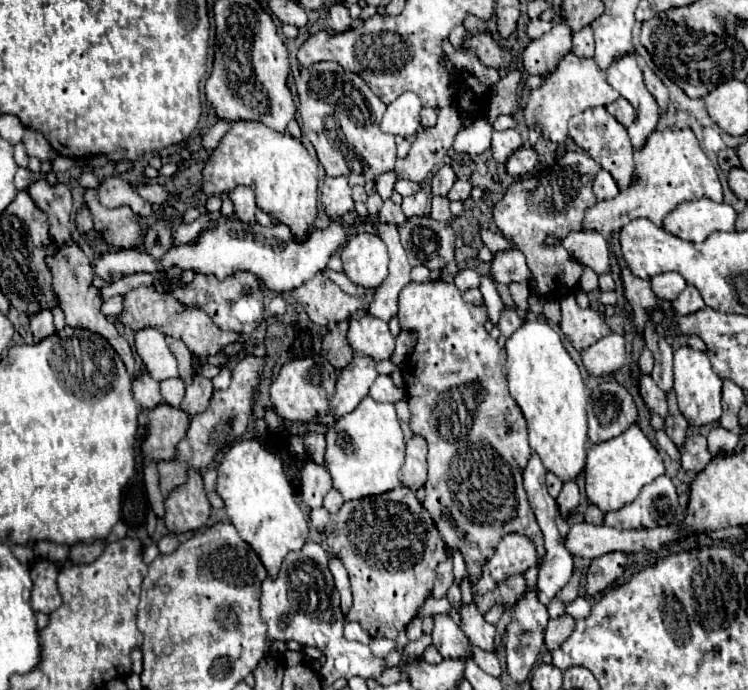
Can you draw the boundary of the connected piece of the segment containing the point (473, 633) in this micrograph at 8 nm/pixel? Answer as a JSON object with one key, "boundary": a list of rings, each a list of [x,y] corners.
{"boundary":[[[474,602],[460,606],[460,626],[474,646],[486,652],[494,652],[496,628],[484,620],[484,614],[478,612]]]}

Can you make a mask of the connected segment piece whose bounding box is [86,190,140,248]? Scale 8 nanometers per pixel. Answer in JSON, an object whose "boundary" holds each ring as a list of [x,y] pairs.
{"boundary":[[[96,190],[86,192],[86,204],[92,212],[94,218],[94,228],[102,232],[104,240],[114,246],[122,248],[132,248],[140,242],[140,226],[136,220],[136,214],[132,212],[130,206],[120,206],[120,208],[104,208],[98,202]]]}

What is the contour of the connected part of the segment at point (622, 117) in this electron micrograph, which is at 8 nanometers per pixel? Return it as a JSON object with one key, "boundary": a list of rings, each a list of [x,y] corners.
{"boundary":[[[618,98],[618,100],[614,100],[612,104],[608,104],[606,108],[608,108],[608,110],[618,118],[618,122],[624,124],[624,126],[630,126],[630,124],[634,122],[634,118],[636,118],[636,110],[632,108],[632,104],[630,104],[626,98]]]}

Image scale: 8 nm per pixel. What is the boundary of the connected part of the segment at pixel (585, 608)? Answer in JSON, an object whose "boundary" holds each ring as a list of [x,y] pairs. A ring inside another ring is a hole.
{"boundary":[[[576,598],[572,604],[570,604],[570,614],[578,620],[578,618],[588,618],[590,616],[590,602],[586,598]]]}

